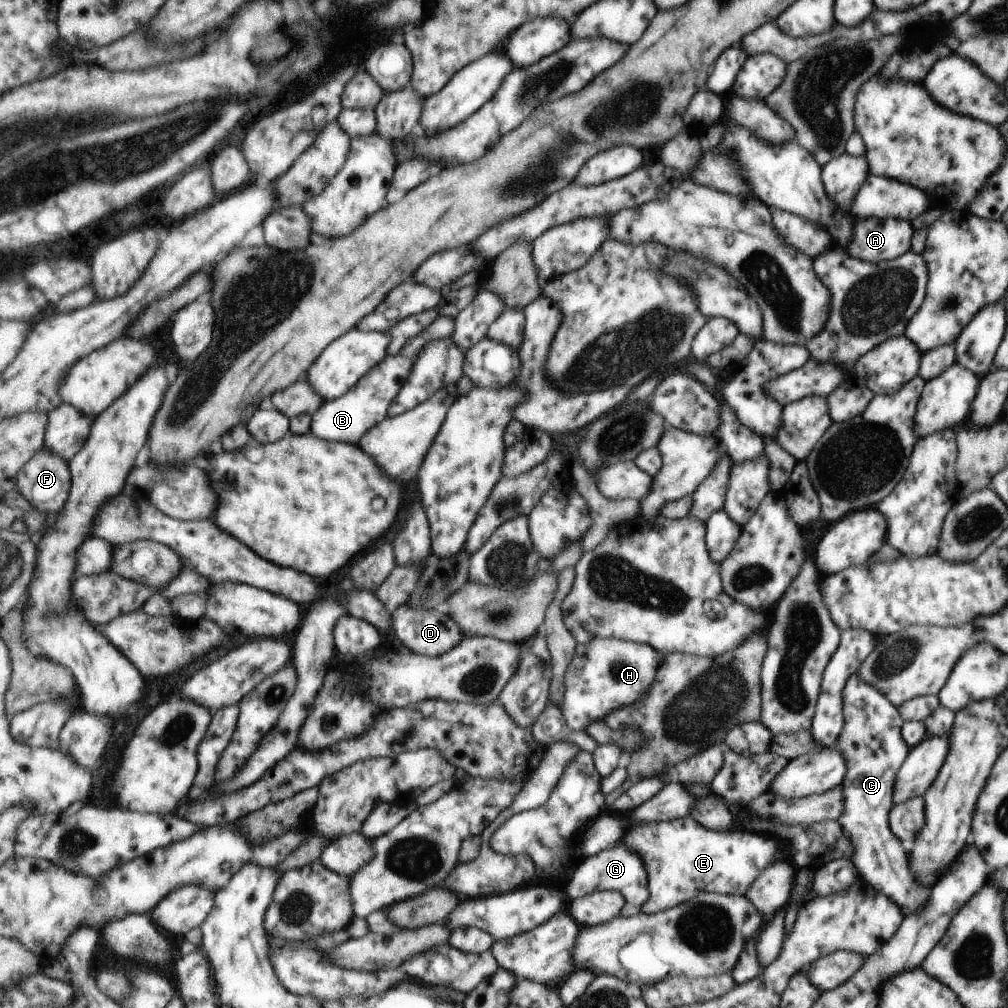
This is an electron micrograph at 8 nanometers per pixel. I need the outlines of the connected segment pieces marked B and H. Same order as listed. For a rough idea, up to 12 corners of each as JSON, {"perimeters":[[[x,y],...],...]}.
{"perimeters":[[[441,315],[355,388],[313,415],[311,434],[360,444],[388,416],[428,345],[448,339]],[[577,643],[560,708],[585,731],[640,701],[662,659],[646,644]]]}

